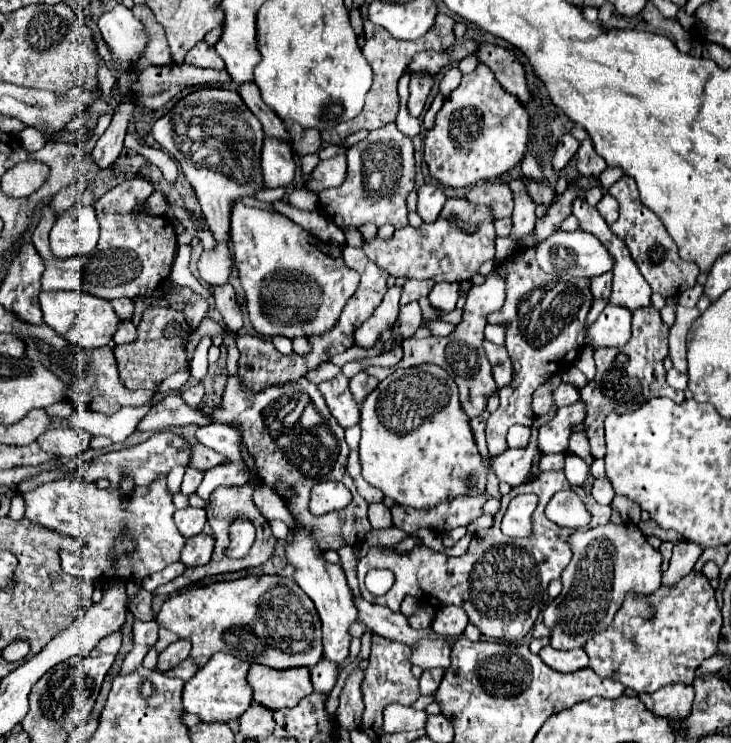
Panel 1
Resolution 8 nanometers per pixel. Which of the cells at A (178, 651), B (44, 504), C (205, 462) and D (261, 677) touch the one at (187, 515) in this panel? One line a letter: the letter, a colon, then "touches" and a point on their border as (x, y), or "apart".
A: apart
B: touches (176, 525)
C: apart
D: apart

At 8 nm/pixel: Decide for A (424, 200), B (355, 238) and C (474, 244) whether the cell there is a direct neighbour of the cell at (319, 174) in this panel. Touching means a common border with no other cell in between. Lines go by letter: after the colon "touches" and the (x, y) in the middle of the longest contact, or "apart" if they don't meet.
A: apart
B: apart
C: apart

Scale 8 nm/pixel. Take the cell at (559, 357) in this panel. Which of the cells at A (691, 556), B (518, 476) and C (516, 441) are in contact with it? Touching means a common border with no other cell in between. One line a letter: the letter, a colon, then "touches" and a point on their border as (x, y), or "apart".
A: apart
B: touches (499, 453)
C: touches (510, 428)

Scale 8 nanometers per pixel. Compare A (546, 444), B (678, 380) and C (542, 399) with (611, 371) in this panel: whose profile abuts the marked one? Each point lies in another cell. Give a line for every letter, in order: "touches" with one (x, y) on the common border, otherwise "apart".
A: touches (584, 410)
B: touches (669, 385)
C: apart

